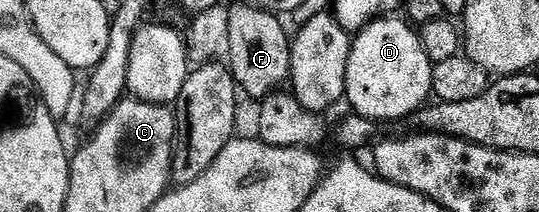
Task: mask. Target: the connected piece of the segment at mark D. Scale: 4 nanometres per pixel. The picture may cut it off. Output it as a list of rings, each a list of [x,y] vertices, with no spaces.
[[[375,19],[353,38],[350,58],[347,61],[345,100],[350,100],[350,109],[367,117],[369,121],[398,121],[401,117],[417,114],[432,97],[432,71],[428,55],[420,43],[417,32],[405,20]]]

